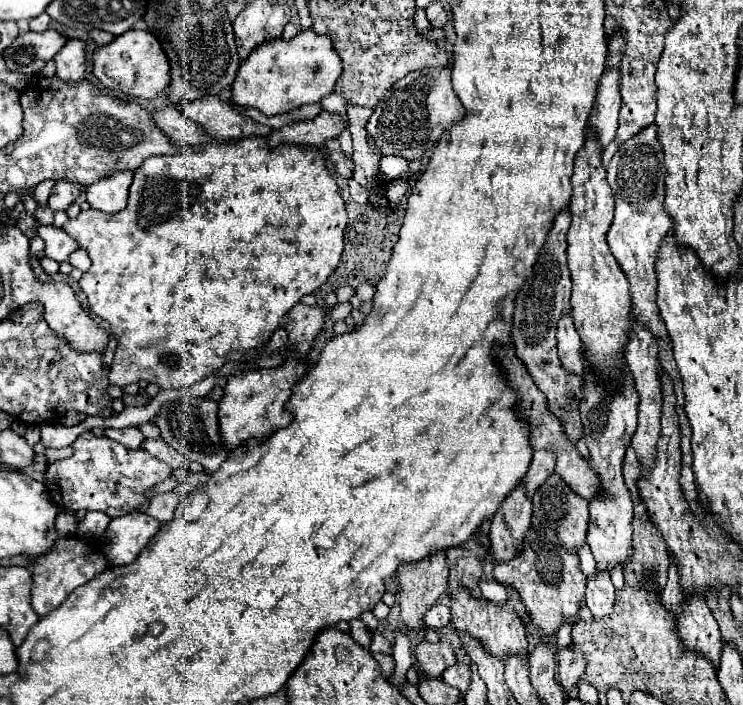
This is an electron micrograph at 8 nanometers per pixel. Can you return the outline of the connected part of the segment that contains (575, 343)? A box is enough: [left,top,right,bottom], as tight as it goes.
[557,311,583,375]

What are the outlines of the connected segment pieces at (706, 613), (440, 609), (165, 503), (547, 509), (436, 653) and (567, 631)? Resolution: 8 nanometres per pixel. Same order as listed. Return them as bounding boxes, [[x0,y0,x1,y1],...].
[[679,595,723,669],[425,603,449,629],[145,491,179,523],[533,475,589,551],[415,641,457,679],[555,621,571,651]]

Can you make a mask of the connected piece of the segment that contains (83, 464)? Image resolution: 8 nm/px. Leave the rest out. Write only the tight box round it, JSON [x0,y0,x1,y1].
[47,431,173,517]

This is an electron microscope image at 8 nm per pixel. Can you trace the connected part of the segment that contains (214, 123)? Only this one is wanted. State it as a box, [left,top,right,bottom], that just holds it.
[183,95,273,139]

